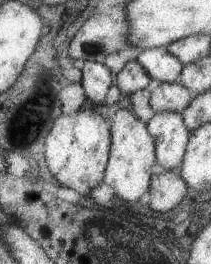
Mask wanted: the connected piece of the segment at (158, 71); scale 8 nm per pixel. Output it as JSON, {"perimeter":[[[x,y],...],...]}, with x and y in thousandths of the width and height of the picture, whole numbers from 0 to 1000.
{"perimeter":[[[787,174],[682,186],[640,227],[716,299],[758,314],[834,311],[872,250],[834,216],[791,201]]]}

